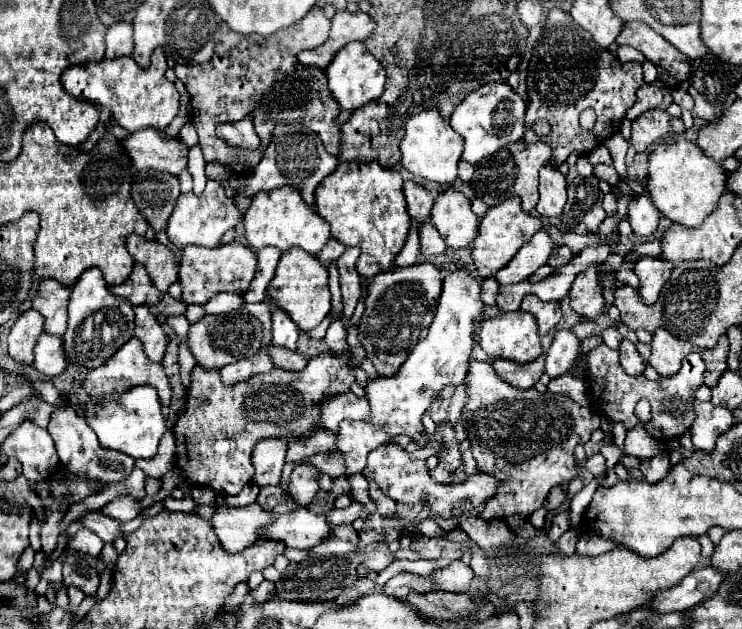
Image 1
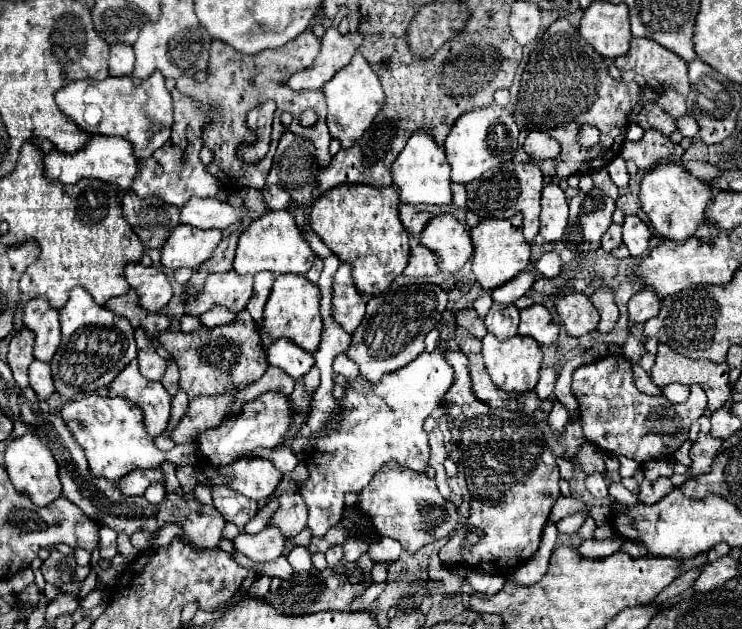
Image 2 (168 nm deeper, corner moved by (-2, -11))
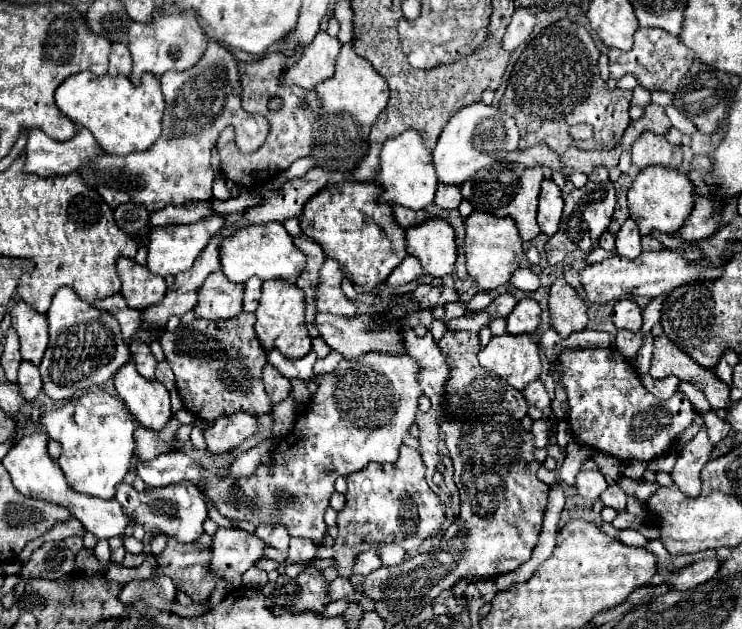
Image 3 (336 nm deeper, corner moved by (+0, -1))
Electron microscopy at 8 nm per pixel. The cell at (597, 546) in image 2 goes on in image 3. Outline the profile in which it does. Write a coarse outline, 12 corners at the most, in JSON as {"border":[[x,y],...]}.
{"border":[[634,529],[618,531],[624,545],[646,547],[648,539]]}

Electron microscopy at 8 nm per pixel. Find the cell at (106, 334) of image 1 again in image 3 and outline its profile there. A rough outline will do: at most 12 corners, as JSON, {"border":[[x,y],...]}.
{"border":[[72,289],[46,311],[42,391],[80,397],[130,361],[120,325]]}

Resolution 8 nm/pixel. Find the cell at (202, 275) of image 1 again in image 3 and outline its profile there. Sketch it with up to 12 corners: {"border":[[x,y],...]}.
{"border":[[214,271],[198,289],[196,319],[232,319],[244,287]]}

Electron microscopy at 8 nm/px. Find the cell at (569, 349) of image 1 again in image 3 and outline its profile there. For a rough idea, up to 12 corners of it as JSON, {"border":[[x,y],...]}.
{"border":[[540,381],[522,393],[528,405],[540,411],[550,407],[550,397]]}

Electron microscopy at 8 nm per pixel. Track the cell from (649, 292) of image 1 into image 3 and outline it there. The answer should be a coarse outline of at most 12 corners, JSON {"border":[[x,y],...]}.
{"border":[[618,301],[612,323],[640,333],[642,315],[636,301]]}

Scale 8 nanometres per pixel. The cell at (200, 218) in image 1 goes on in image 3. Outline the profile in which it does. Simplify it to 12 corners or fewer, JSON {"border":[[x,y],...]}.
{"border":[[220,215],[152,229],[152,275],[188,271],[224,227]]}

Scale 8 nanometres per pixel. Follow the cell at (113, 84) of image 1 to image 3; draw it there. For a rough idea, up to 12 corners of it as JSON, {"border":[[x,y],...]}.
{"border":[[90,71],[56,105],[104,153],[144,151],[162,133],[164,97],[150,73]]}

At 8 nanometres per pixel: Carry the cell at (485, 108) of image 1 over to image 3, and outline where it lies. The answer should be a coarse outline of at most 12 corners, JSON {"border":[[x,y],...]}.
{"border":[[468,105],[432,151],[436,177],[462,185],[518,149],[494,105]]}

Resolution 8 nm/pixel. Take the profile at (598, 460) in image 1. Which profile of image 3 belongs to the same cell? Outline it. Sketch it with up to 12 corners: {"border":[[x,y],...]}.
{"border":[[580,471],[576,489],[596,501],[608,483],[600,471]]}

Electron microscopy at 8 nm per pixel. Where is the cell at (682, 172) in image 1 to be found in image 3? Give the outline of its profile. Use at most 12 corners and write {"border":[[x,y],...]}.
{"border":[[648,167],[628,191],[640,235],[676,233],[694,207],[690,179]]}

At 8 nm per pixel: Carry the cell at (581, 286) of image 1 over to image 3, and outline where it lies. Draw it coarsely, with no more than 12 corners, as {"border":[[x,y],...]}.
{"border":[[564,279],[550,287],[558,335],[586,329],[586,303]]}

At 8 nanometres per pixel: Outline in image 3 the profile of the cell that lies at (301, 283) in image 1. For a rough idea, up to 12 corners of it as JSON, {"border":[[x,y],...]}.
{"border":[[264,281],[256,337],[264,351],[310,353],[304,293]]}

